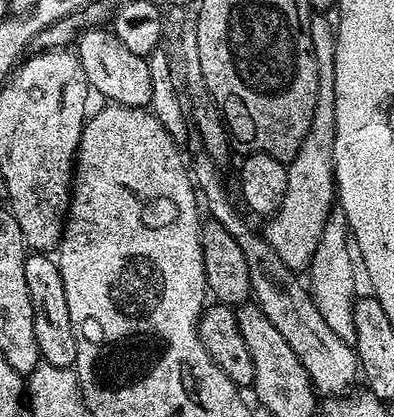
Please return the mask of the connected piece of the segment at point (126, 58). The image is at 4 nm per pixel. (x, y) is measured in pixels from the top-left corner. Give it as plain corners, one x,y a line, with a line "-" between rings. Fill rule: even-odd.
100,27
88,29
82,33
77,42
77,56
81,67
87,76
87,84
92,90
95,89
101,96
113,105
124,105
141,109
151,104
151,92
153,83
149,75
147,58
141,55
133,55
117,39
117,35
112,33
110,28

